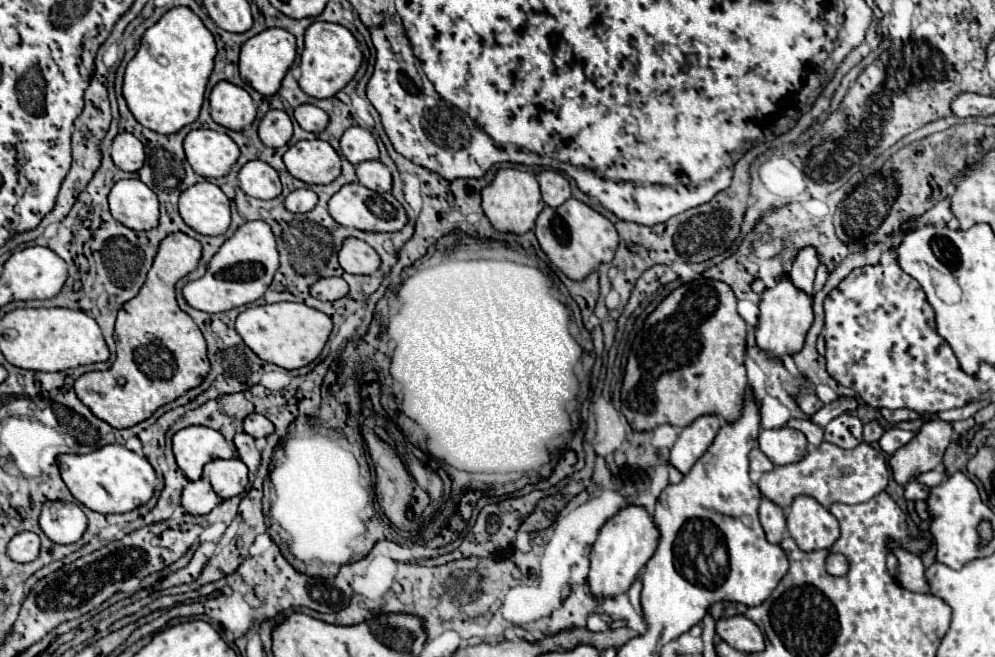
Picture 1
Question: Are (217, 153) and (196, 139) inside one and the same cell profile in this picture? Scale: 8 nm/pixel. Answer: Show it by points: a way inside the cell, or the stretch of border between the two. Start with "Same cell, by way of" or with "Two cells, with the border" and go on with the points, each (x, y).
Same cell, by way of (205, 151)

